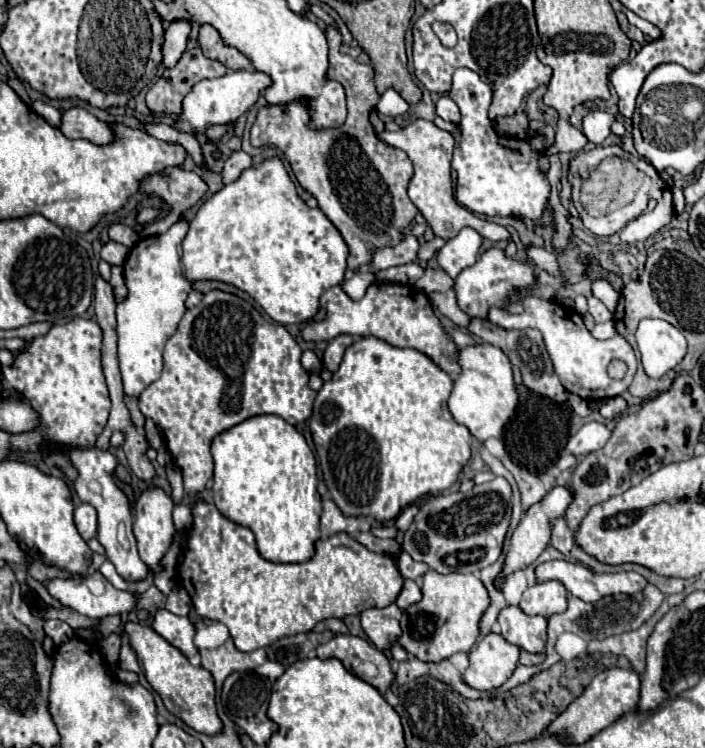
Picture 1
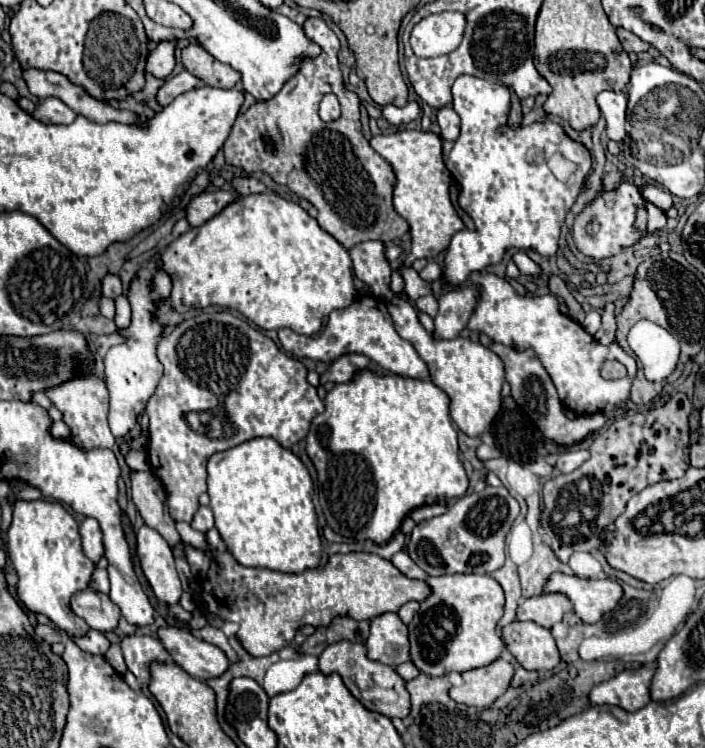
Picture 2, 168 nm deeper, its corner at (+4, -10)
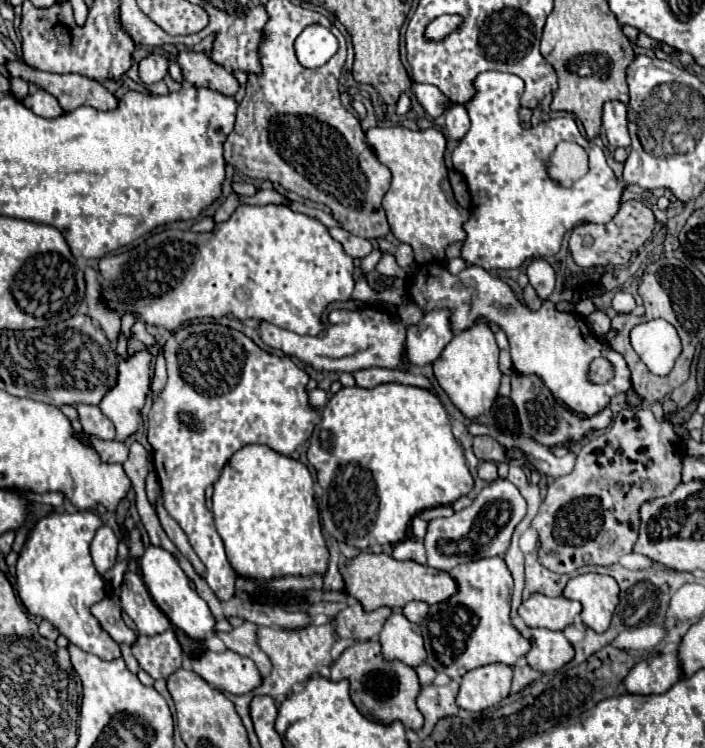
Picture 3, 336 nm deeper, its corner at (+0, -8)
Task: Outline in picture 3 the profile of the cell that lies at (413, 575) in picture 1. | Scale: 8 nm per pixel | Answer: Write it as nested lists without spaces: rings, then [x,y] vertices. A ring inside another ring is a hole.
[[[406,538],[402,542],[398,542],[394,546],[394,554],[396,560],[414,560],[418,564],[426,564],[426,552],[424,552],[424,544],[420,540],[414,538]]]

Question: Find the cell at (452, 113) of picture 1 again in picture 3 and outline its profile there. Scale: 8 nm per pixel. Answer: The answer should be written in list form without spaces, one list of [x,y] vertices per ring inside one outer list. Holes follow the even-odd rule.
[[[452,106],[446,112],[446,128],[448,128],[448,136],[452,140],[460,140],[468,128],[470,128],[470,120],[468,120],[468,112],[464,106]]]

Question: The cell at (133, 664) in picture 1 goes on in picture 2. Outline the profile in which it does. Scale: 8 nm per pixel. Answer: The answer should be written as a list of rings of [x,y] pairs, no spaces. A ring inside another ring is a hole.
[[[126,636],[122,642],[122,652],[128,670],[140,680],[140,684],[148,684],[150,680],[150,662],[152,660],[168,660],[168,652],[160,644],[158,638],[152,636]]]

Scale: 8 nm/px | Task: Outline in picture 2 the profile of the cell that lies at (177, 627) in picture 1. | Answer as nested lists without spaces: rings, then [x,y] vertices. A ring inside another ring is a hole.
[[[162,626],[158,628],[158,638],[168,650],[170,658],[194,678],[216,678],[230,664],[218,646],[196,640],[190,630],[178,626]]]

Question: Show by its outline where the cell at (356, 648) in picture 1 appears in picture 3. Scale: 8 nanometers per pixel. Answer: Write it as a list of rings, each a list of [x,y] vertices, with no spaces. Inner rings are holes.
[[[356,642],[348,646],[340,658],[330,666],[330,680],[350,682],[350,698],[354,706],[370,720],[380,724],[392,724],[400,720],[410,730],[420,730],[424,718],[416,708],[416,696],[420,694],[420,682],[416,670],[400,660],[384,660],[378,642]]]

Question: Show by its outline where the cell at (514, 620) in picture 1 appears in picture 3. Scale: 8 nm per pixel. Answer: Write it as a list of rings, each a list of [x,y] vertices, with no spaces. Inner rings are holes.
[[[526,628],[522,634],[532,642],[526,660],[538,672],[554,672],[574,658],[574,648],[562,632],[548,628]]]

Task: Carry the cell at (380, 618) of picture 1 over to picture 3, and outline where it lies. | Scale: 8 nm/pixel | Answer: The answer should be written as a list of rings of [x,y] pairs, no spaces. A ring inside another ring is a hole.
[[[394,612],[386,620],[380,632],[380,644],[386,660],[402,660],[412,668],[426,662],[424,638],[418,632],[418,626],[414,626],[404,614]]]

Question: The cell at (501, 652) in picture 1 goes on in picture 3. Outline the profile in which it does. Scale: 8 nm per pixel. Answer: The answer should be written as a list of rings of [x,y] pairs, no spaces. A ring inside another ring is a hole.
[[[488,664],[474,668],[462,676],[456,704],[468,712],[482,712],[500,704],[512,682],[512,668],[506,664]]]

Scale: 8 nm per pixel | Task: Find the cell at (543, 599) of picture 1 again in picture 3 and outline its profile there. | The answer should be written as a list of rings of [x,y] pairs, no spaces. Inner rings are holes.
[[[544,594],[530,596],[524,600],[518,608],[520,618],[530,628],[548,628],[548,630],[564,630],[574,622],[574,618],[580,614],[582,606],[574,600],[568,600],[564,596],[550,598]]]

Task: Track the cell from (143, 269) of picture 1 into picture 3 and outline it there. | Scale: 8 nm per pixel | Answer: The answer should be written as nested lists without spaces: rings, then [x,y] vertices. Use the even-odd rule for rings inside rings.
[[[136,352],[126,362],[120,362],[120,366],[118,366],[120,376],[118,376],[116,386],[100,402],[100,410],[104,412],[104,416],[110,418],[112,424],[116,426],[116,438],[114,440],[118,440],[118,442],[126,442],[138,430],[140,410],[146,402],[146,394],[150,388],[150,360],[152,360],[150,352]]]

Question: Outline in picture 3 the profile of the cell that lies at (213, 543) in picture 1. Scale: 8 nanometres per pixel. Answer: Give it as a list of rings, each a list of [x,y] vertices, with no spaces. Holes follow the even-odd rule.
[[[362,552],[358,554],[348,566],[340,568],[346,592],[362,602],[364,610],[376,610],[380,606],[390,608],[404,608],[404,604],[412,600],[422,600],[426,604],[440,604],[456,594],[456,580],[448,572],[440,572],[436,568],[412,562],[412,560],[394,560],[388,554],[370,554]]]

